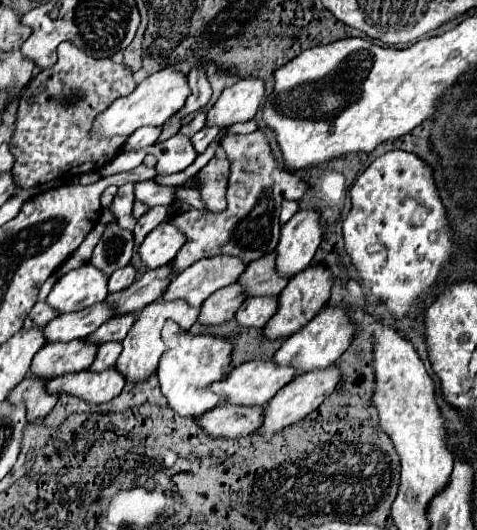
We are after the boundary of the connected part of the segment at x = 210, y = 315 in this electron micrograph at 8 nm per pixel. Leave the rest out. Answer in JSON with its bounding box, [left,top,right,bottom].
[198,284,244,326]

